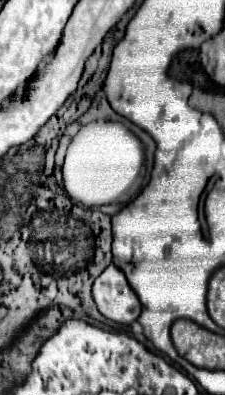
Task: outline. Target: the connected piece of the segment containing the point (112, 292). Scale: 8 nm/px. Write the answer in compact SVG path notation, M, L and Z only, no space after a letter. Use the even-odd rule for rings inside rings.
M116 265L106 267L106 271L102 271L102 275L94 281L92 297L98 305L98 311L116 323L130 325L142 313L140 299Z

